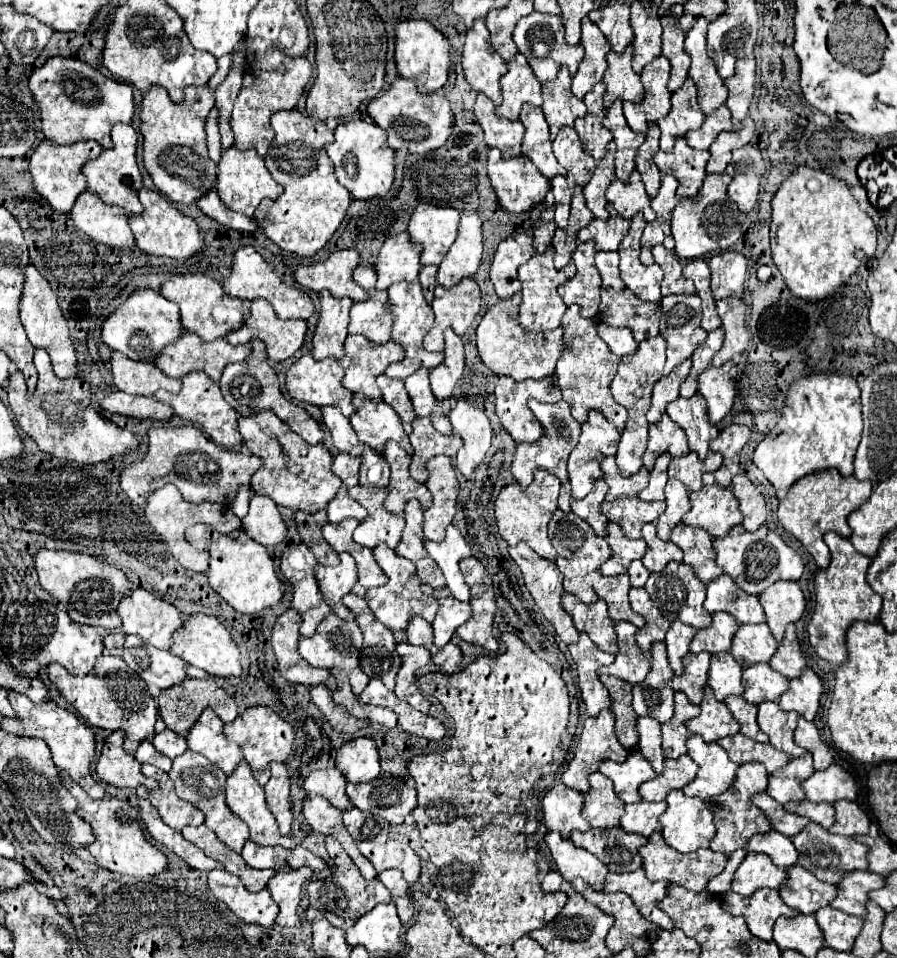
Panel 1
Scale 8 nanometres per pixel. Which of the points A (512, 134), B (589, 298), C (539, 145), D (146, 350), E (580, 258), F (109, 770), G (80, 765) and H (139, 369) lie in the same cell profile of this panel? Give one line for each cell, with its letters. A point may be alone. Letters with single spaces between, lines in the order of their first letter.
A
B E
C
D
F
G
H

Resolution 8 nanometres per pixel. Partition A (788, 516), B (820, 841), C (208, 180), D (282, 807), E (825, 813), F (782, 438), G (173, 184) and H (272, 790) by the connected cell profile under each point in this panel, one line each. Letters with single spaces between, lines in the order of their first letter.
A
B
C G
D H
E
F

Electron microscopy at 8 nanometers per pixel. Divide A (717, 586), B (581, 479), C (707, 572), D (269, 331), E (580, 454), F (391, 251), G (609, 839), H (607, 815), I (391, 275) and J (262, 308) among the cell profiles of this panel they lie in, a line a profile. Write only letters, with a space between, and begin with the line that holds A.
A
B E
C
D J
F I
G
H

